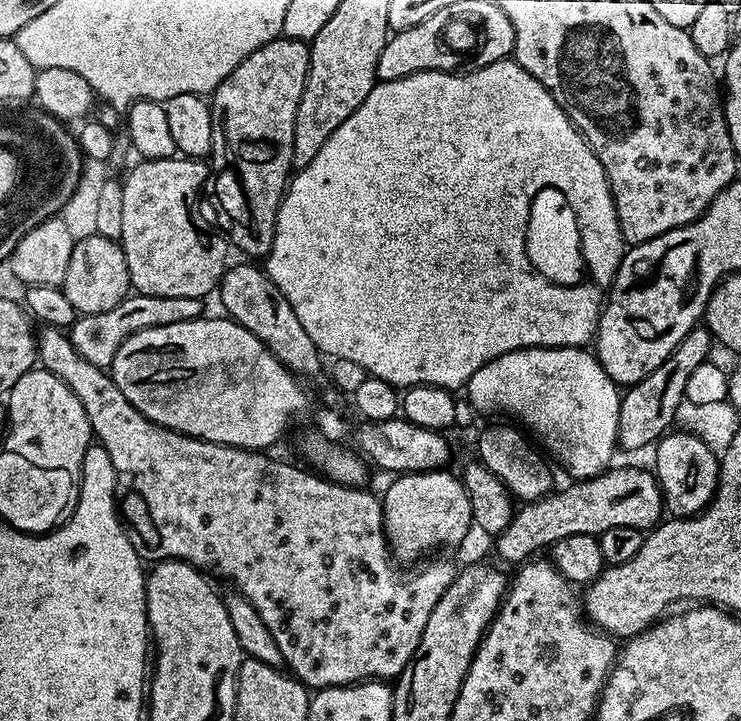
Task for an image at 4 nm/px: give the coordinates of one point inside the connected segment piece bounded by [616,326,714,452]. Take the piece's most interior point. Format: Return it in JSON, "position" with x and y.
{"position":[648,408]}

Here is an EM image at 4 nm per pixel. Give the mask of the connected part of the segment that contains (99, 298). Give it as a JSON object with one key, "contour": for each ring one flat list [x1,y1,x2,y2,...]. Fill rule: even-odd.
{"contour":[[99,235,75,241,62,287,66,298,74,302,77,313,105,312,118,306,118,302,122,302,130,292,127,260,121,245,115,240]]}

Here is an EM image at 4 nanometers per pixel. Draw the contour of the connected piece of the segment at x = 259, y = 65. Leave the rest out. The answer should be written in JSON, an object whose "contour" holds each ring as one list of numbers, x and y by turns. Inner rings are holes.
{"contour":[[277,38,250,54,211,93,210,107,213,117,220,117,220,108,230,108,240,114,244,110,246,116,254,112,256,116,260,116,260,120,264,120,266,128,270,128,270,136,278,136,280,162,284,164,286,160,292,160,294,122,308,77,309,51,309,45,305,41]]}

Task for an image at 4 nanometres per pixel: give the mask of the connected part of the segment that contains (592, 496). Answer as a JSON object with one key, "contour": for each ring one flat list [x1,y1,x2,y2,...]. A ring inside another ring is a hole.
{"contour":[[609,467,607,472,588,480,569,483,569,488,553,490,540,500,531,500,513,515,506,530,495,537,496,552,511,566,519,566,539,548,551,549,556,541,570,534,599,537,610,526,634,526,641,530,655,529,665,515,664,496,655,475,644,468],[661,515,661,516,660,516],[532,552,532,553,531,553]]}

